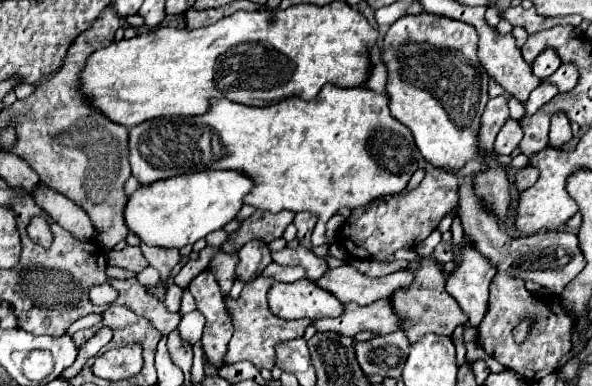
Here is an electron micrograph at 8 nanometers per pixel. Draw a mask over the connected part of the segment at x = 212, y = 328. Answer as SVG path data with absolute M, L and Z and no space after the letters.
M202 272L190 282L188 290L192 292L198 310L206 318L204 336L202 336L204 352L214 362L214 366L220 368L224 366L224 354L230 336L234 332L234 326L232 326L232 318L226 312L218 282L212 274Z

